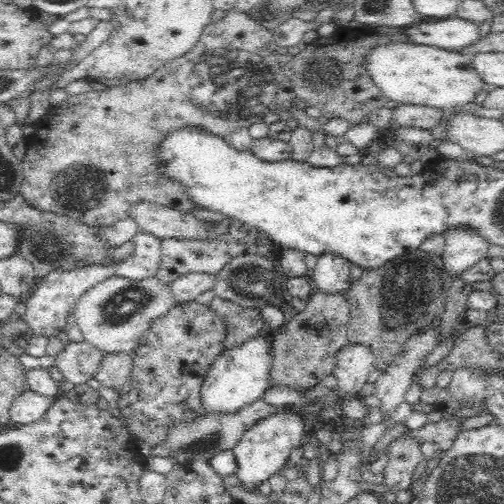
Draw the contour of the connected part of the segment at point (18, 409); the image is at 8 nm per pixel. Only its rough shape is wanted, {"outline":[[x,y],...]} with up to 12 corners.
{"outline":[[30,389],[7,410],[10,425],[36,422],[56,397]]}

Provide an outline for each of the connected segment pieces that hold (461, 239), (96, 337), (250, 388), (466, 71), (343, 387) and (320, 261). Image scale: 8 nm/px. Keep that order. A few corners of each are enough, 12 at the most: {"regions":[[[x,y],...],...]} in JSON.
{"regions":[[[474,228],[443,234],[441,257],[454,278],[488,256],[491,243]],[[112,275],[74,304],[82,340],[130,353],[175,307],[155,277]],[[272,344],[225,348],[200,388],[204,410],[230,412],[270,386]],[[428,45],[371,49],[367,70],[400,105],[464,108],[492,90],[473,57]],[[350,343],[336,354],[338,391],[352,394],[375,369],[370,347]],[[334,251],[317,256],[318,293],[348,290],[350,261]]]}

